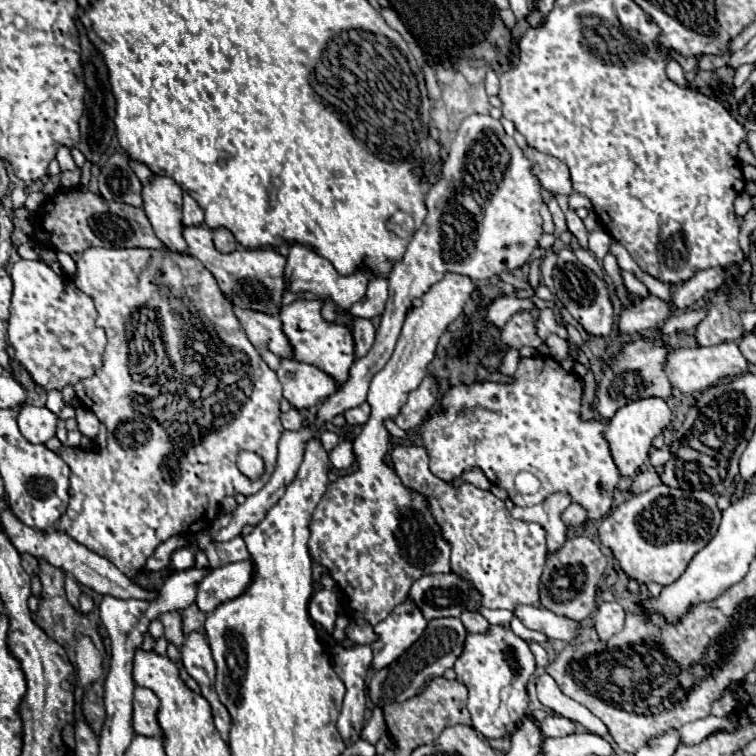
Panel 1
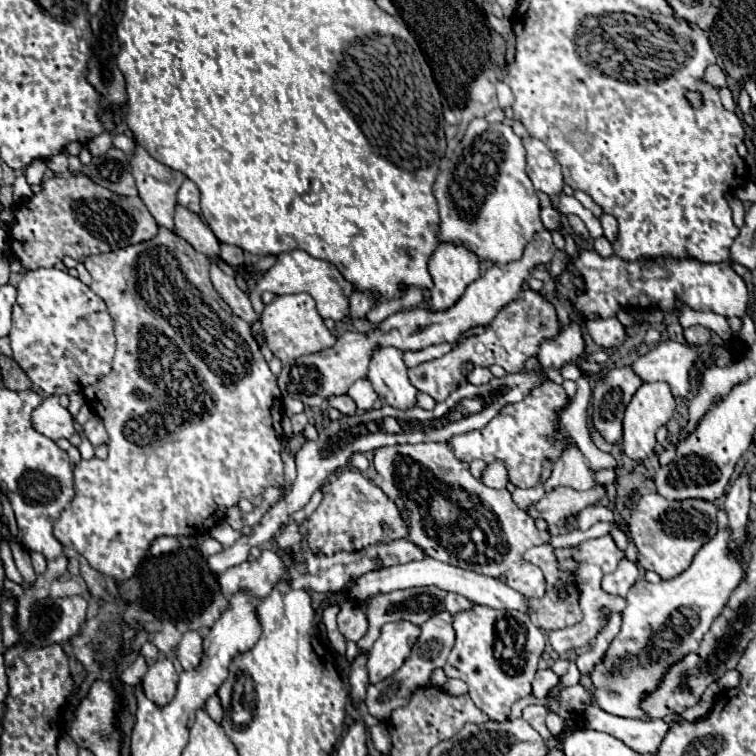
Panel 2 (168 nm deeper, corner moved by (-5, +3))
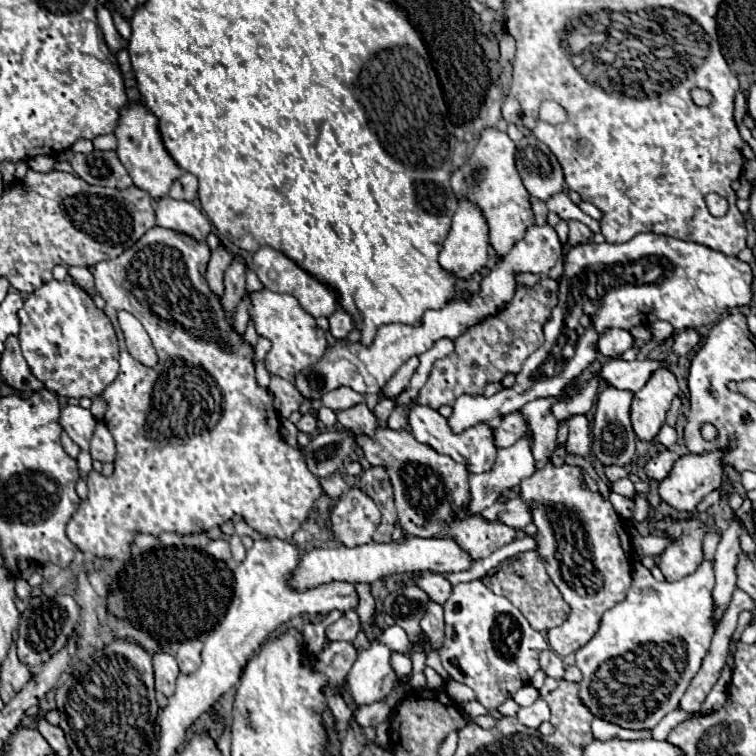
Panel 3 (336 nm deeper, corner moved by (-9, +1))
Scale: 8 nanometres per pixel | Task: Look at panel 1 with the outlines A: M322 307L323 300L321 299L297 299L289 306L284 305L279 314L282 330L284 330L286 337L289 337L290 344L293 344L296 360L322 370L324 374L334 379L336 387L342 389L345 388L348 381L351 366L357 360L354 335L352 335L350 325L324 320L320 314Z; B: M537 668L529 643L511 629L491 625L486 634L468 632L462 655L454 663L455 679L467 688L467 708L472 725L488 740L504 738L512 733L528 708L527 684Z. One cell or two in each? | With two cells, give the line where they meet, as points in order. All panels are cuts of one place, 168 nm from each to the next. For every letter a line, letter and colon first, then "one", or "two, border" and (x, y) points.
A: one
B: one

